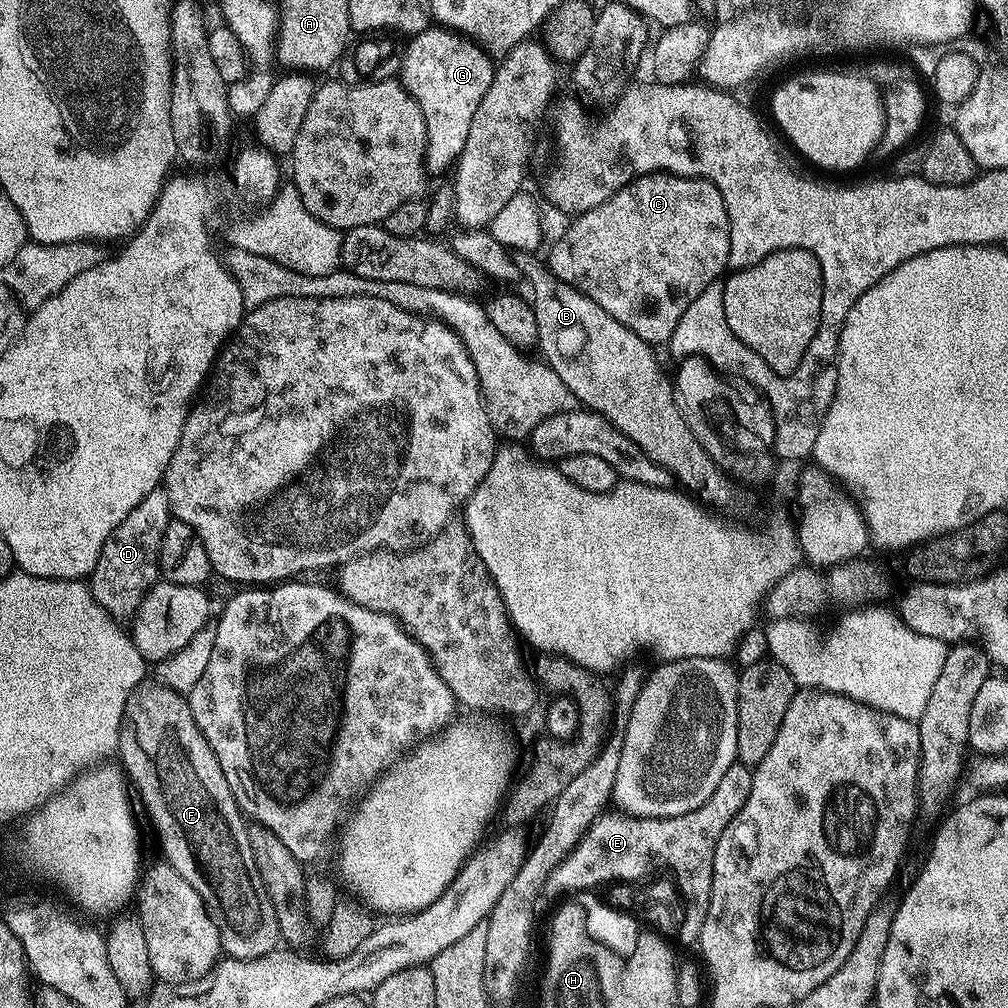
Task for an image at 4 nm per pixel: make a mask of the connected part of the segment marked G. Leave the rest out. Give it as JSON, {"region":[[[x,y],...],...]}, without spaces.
{"region":[[[429,26],[407,41],[402,52],[398,79],[405,90],[418,102],[422,118],[426,118],[428,154],[426,168],[429,173],[442,172],[459,160],[466,134],[478,102],[490,90],[496,69],[489,56],[474,40],[443,26]]]}

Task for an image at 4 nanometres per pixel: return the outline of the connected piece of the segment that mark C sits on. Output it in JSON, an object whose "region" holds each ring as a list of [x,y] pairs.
{"region":[[[649,172],[646,176],[637,176],[622,190],[615,192],[609,200],[596,208],[591,208],[588,212],[579,213],[573,220],[576,221],[561,234],[560,241],[552,248],[552,253],[546,256],[548,269],[562,282],[573,284],[578,291],[586,293],[590,299],[598,302],[598,306],[602,306],[602,310],[606,310],[606,314],[622,322],[622,326],[634,330],[638,338],[653,346],[667,345],[671,341],[674,326],[678,326],[678,318],[686,314],[686,306],[690,306],[690,302],[694,302],[694,298],[698,298],[698,294],[702,294],[706,286],[716,284],[725,275],[724,268],[729,267],[730,226],[726,214],[726,202],[722,202],[718,186],[714,186],[709,180],[701,180],[695,176],[673,176],[671,172]]]}

